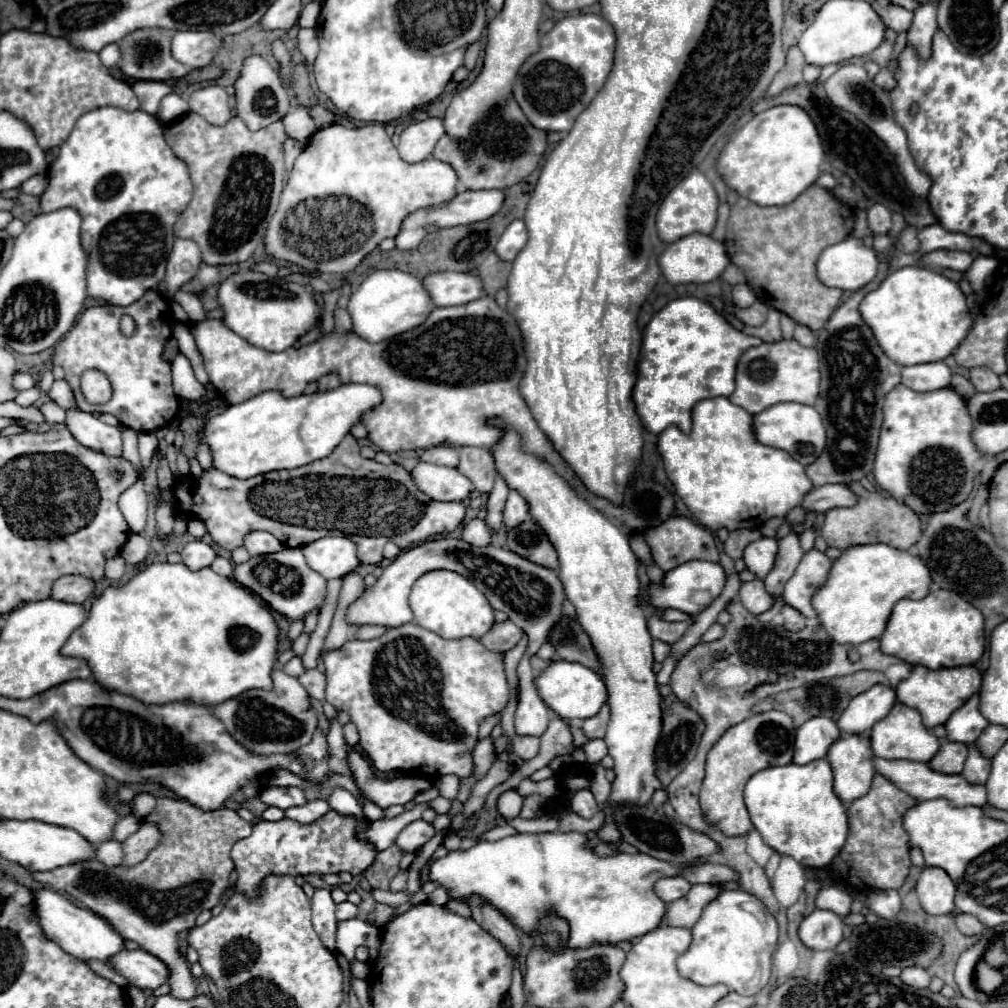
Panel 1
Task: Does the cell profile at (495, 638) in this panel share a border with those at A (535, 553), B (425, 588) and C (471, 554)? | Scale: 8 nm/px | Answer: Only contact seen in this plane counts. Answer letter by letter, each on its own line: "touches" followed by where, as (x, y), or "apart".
A: apart
B: touches (488, 631)
C: touches (517, 626)

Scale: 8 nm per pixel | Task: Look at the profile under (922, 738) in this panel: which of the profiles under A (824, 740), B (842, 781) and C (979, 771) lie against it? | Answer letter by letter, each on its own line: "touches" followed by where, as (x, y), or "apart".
A: apart
B: touches (870, 745)
C: apart

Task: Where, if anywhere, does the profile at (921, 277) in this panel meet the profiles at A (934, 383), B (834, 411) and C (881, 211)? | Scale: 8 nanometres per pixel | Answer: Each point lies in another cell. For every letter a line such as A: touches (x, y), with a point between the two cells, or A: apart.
A: touches (922, 363)
B: touches (872, 329)
C: apart

